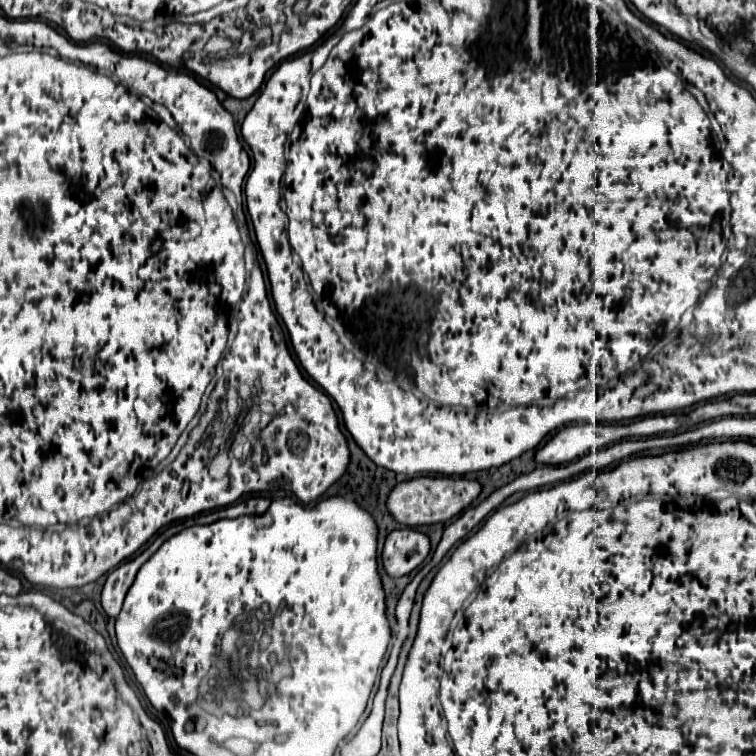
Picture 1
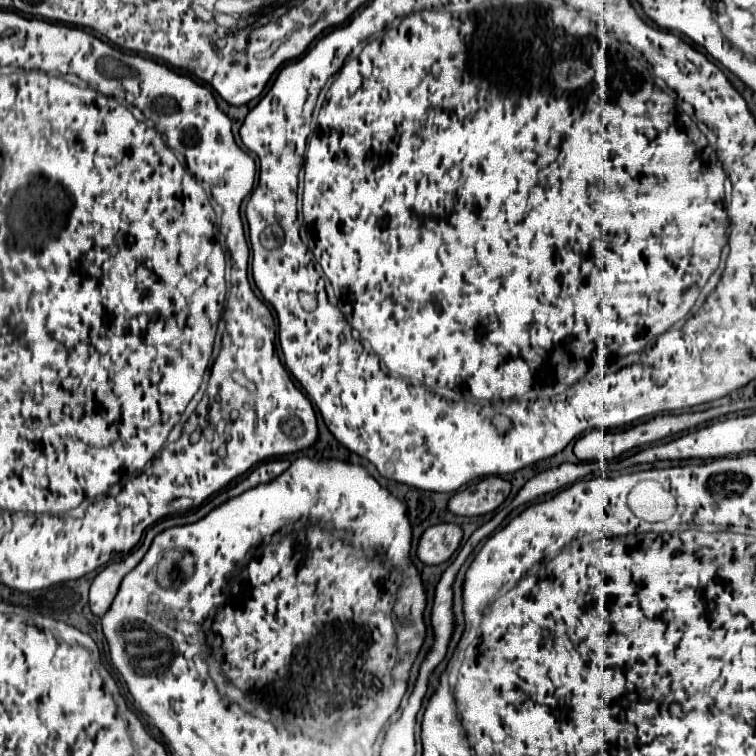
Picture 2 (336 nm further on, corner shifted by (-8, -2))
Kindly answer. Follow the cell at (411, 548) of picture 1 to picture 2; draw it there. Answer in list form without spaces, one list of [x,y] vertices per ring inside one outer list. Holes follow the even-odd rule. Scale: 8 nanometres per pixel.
[[[440,523],[434,527],[428,527],[420,541],[416,555],[424,565],[440,565],[458,549],[462,539],[462,529],[454,523]]]

